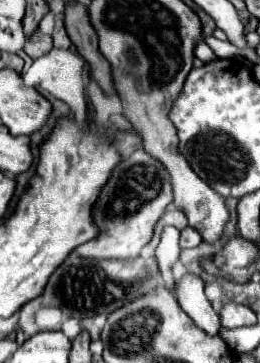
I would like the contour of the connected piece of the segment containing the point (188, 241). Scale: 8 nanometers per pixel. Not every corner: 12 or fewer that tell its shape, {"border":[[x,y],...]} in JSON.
{"border":[[185,227],[179,239],[181,249],[191,249],[201,243],[195,229]]}

